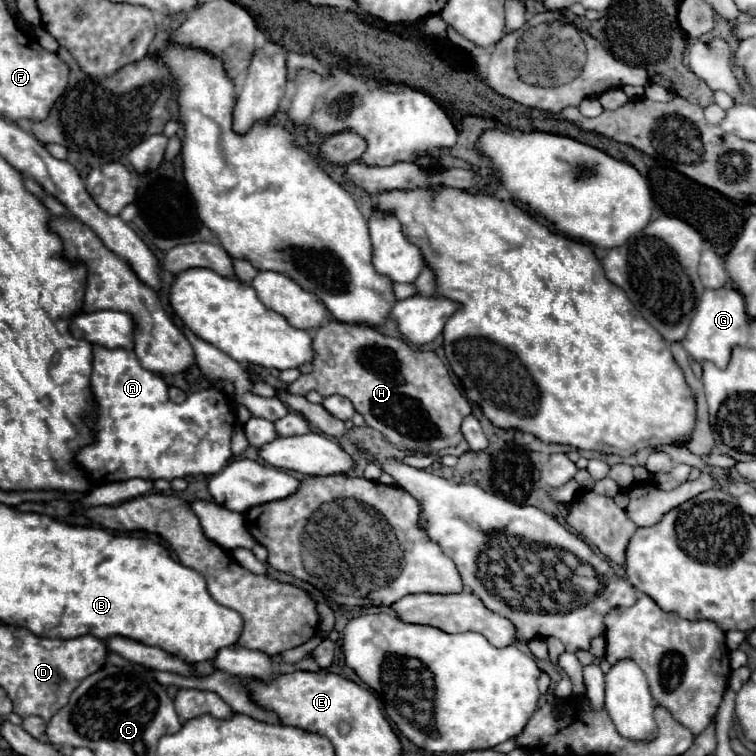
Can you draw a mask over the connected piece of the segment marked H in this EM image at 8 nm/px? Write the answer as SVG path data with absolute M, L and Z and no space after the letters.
M329 321L319 327L319 331L315 333L313 349L315 349L315 361L313 361L315 369L309 375L301 375L295 383L291 383L289 393L307 395L311 389L315 389L323 397L329 397L335 393L347 397L355 405L355 409L365 417L367 425L381 431L397 449L419 451L425 455L449 453L457 457L469 451L465 437L461 445L461 421L467 415L471 415L471 405L453 385L449 371L437 353L415 351L403 339L387 337L375 329L347 325L339 321Z

